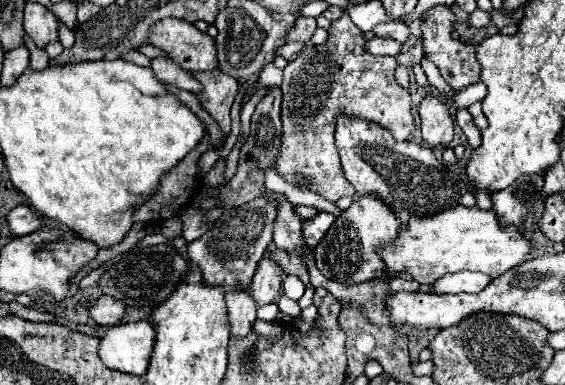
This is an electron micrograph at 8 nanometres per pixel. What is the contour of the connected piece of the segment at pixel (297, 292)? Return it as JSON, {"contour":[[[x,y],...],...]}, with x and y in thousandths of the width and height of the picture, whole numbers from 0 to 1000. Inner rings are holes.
{"contour":[[[506,719],[503,725],[503,735],[499,735],[499,756],[503,756],[503,766],[506,771],[513,771],[513,777],[520,777],[520,782],[527,782],[535,766],[538,766],[538,740],[535,740],[535,730],[531,725],[524,725],[524,719]]]}

